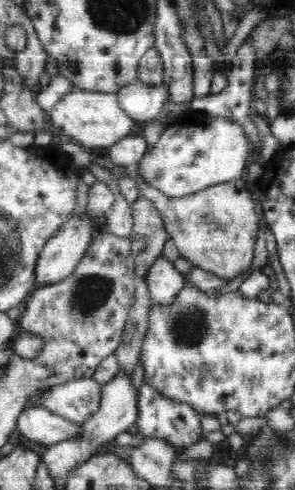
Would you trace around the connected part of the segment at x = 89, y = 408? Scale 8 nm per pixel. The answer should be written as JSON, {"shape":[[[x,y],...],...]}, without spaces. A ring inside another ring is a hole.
{"shape":[[[81,378],[44,389],[44,408],[79,425],[99,409],[101,384],[93,378]]]}

